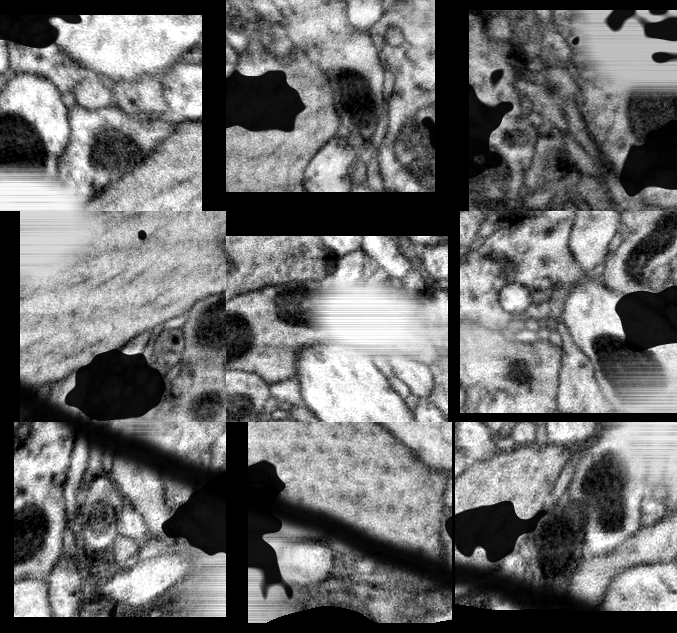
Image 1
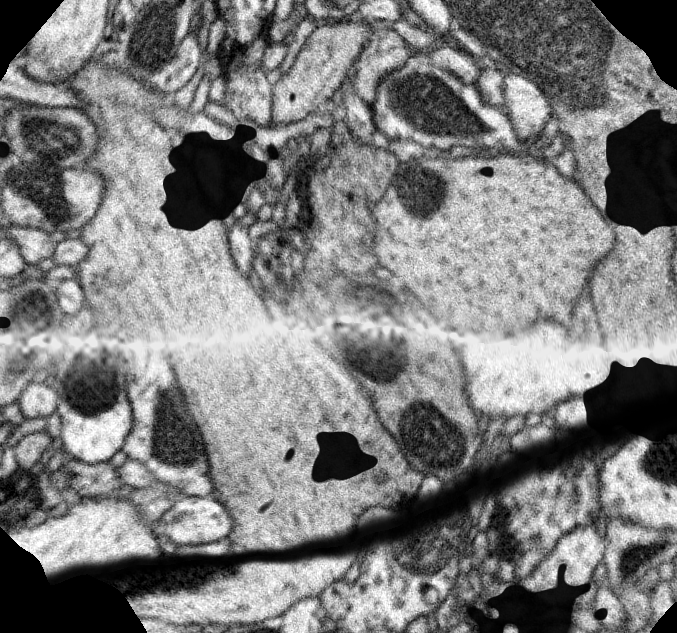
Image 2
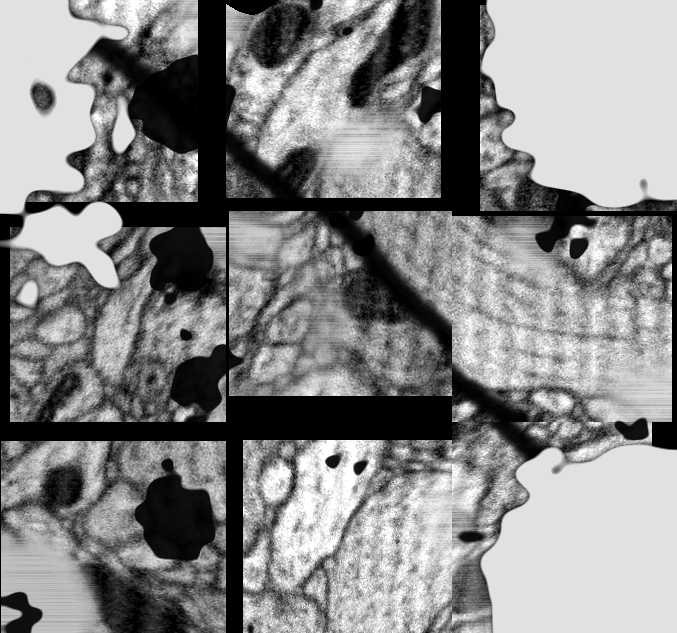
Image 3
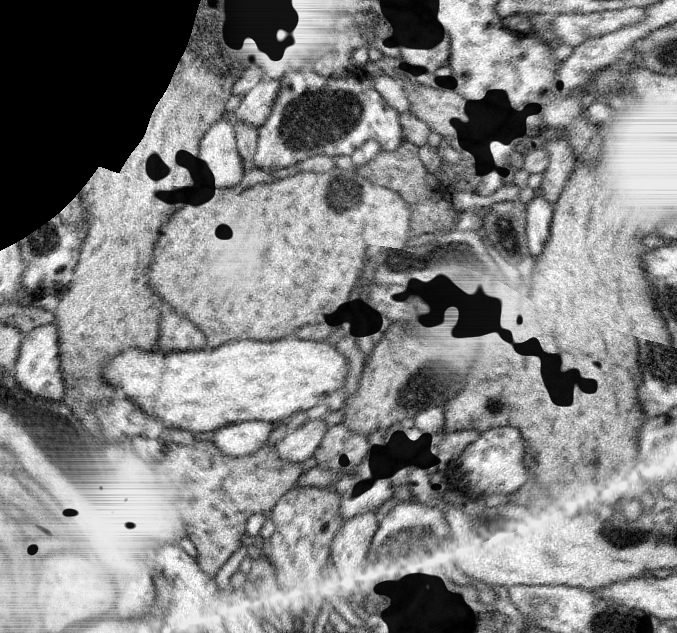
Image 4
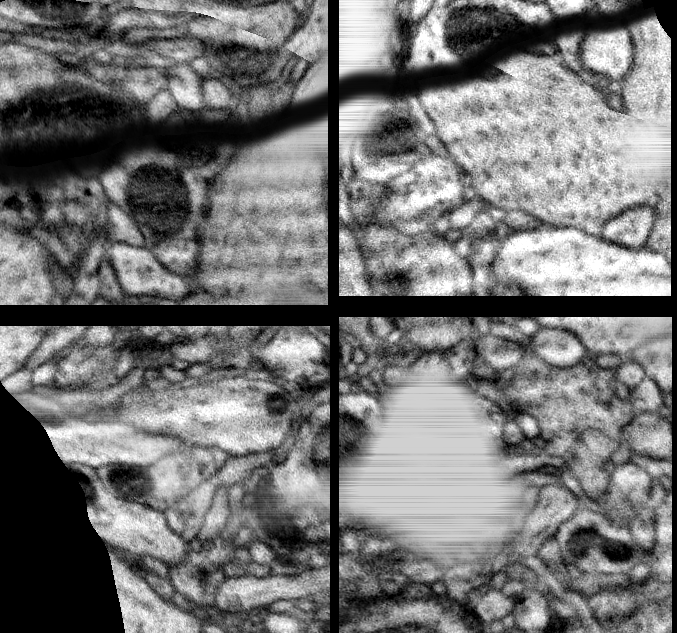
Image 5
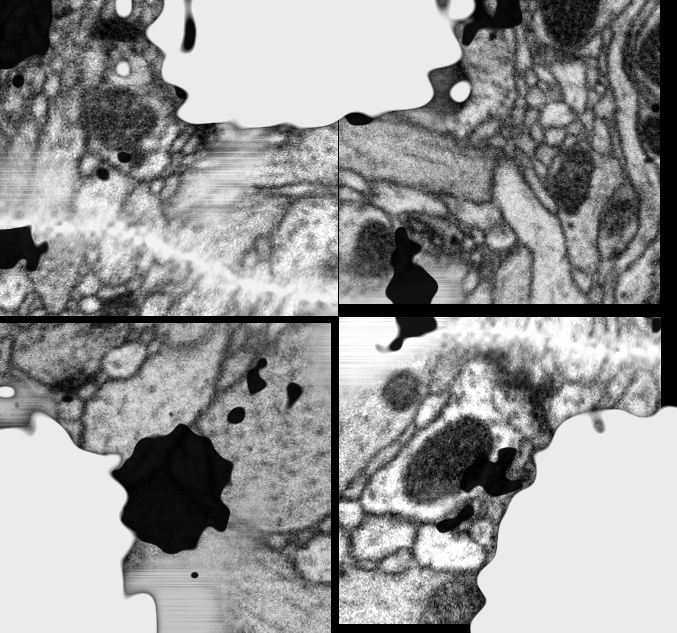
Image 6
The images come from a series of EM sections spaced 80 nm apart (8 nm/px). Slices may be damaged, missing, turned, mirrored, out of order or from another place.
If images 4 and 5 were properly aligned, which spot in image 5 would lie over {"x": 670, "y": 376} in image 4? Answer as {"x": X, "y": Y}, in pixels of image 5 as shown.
{"x": 161, "y": 222}

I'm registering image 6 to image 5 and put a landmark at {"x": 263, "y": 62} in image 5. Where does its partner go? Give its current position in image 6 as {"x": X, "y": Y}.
{"x": 573, "y": 181}

